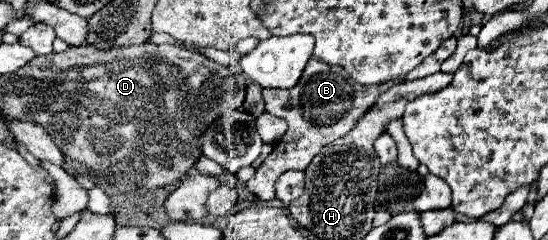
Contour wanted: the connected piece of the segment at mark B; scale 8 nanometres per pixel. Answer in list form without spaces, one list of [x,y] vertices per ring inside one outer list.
[[[311,58],[299,84],[289,90],[263,90],[265,110],[269,114],[281,116],[289,122],[289,128],[281,142],[273,146],[273,152],[257,168],[257,174],[247,182],[249,192],[261,200],[269,202],[275,198],[275,180],[285,170],[305,170],[315,154],[329,142],[345,136],[355,122],[375,104],[377,96],[391,88],[393,82],[383,82],[375,86],[357,84],[341,66],[329,66],[317,58]]]

